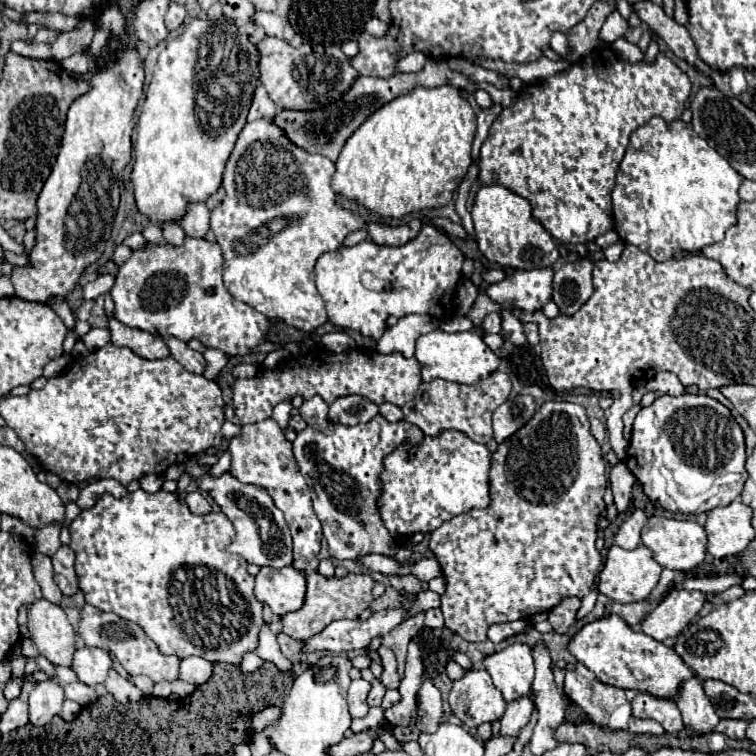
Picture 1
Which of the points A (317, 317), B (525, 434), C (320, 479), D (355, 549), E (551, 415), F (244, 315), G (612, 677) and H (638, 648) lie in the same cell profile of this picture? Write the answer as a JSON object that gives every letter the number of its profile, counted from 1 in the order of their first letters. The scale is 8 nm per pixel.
{"A":1,"B":2,"C":3,"D":3,"E":2,"F":4,"G":5,"H":5}

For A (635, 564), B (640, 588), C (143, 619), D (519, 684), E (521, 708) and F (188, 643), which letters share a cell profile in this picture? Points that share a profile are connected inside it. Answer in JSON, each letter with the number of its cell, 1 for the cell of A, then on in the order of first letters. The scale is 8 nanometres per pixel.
{"A":1,"B":1,"C":2,"D":3,"E":4,"F":2}

